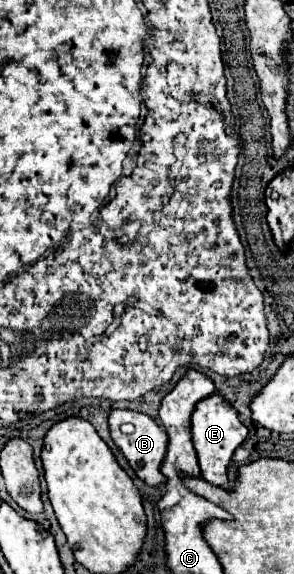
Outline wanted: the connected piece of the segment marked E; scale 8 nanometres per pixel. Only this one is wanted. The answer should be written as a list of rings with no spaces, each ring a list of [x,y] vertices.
[[[212,393],[206,399],[202,399],[200,403],[196,403],[196,409],[192,413],[192,439],[194,439],[196,453],[198,453],[202,477],[208,483],[228,489],[226,467],[232,459],[234,449],[244,443],[246,435],[248,435],[248,429],[240,423],[236,409],[220,393]]]

